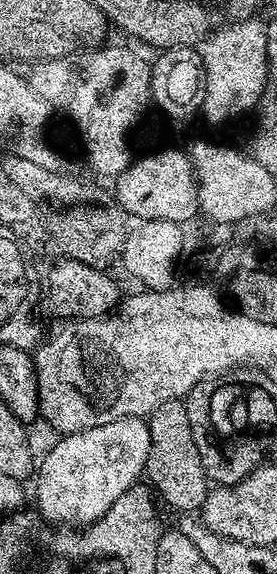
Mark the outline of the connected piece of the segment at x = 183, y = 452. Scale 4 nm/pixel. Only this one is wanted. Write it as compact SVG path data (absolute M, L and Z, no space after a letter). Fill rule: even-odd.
M184 400L159 403L159 407L155 407L155 411L149 414L147 424L151 435L151 451L145 464L148 484L156 490L159 497L161 492L160 500L165 500L171 508L178 509L178 514L196 514L205 503L211 482L205 476L203 459L199 459L195 436L191 435Z

